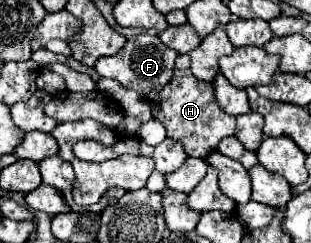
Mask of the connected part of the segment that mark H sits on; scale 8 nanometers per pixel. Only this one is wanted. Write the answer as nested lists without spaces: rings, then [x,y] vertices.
[[[188,55],[176,57],[172,79],[164,85],[160,95],[152,101],[152,117],[166,127],[168,137],[182,143],[186,155],[190,157],[206,157],[210,149],[214,149],[224,137],[230,137],[236,131],[236,117],[224,113],[218,107],[212,83],[198,81],[190,73]]]

